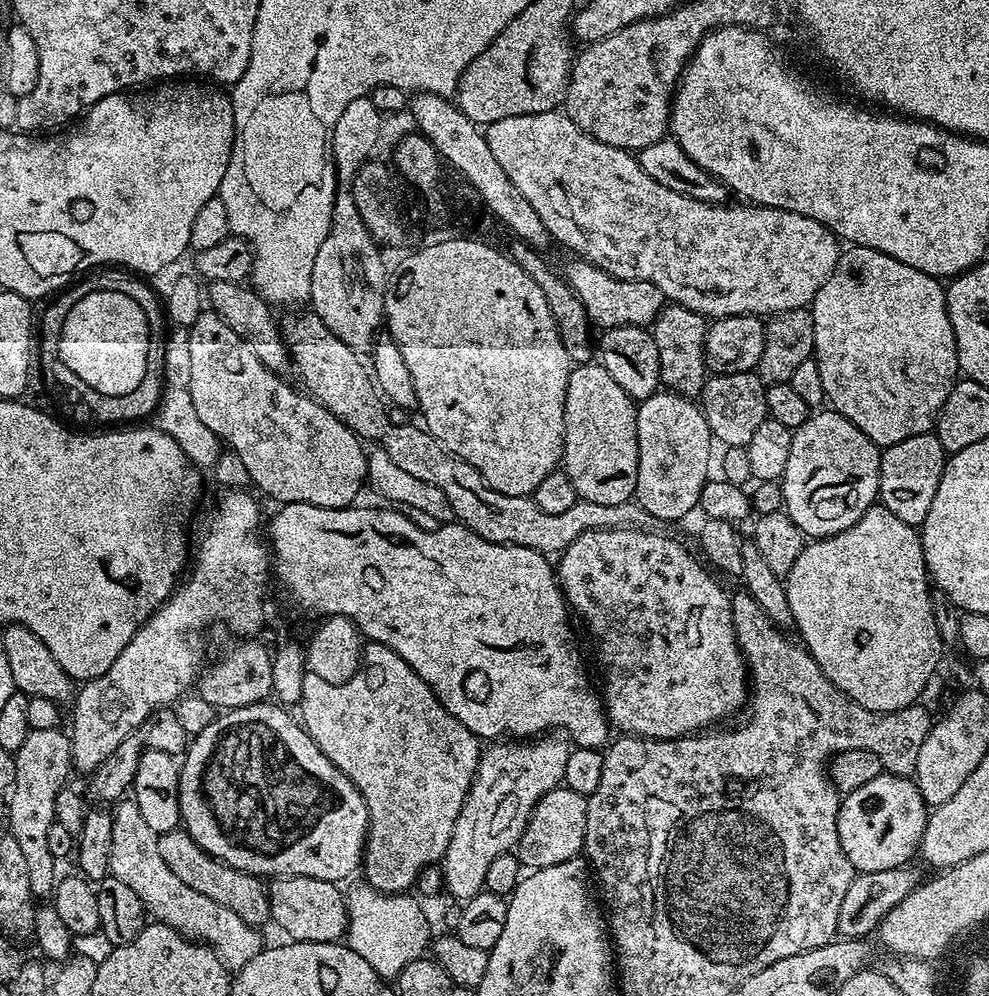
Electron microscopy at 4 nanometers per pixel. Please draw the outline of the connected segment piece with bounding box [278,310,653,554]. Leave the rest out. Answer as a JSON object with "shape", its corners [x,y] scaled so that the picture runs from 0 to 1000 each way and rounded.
{"shape":[[[291,311],[286,318],[282,318],[283,335],[287,338],[287,346],[291,349],[294,368],[299,368],[299,373],[303,377],[303,382],[308,386],[310,397],[321,402],[327,410],[334,412],[344,423],[365,443],[376,443],[379,449],[390,452],[394,456],[395,462],[401,466],[405,472],[412,472],[418,480],[424,480],[426,484],[435,484],[435,488],[443,488],[447,496],[451,496],[451,504],[455,504],[458,519],[464,525],[470,526],[479,536],[491,540],[491,544],[501,546],[519,546],[520,548],[532,548],[541,554],[551,556],[565,556],[580,544],[590,534],[597,532],[609,532],[610,530],[649,530],[654,531],[660,525],[659,518],[652,510],[647,509],[642,504],[626,506],[625,508],[608,508],[605,504],[583,501],[576,512],[571,512],[569,516],[551,516],[549,512],[544,512],[544,508],[539,504],[537,498],[517,498],[508,496],[499,492],[489,483],[487,476],[475,468],[467,460],[463,460],[439,436],[435,436],[432,430],[422,428],[417,424],[412,426],[395,426],[392,423],[389,403],[386,401],[379,385],[374,384],[374,369],[371,364],[363,361],[362,353],[352,347],[350,343],[344,342],[342,338],[334,333],[323,319],[322,315],[314,311]]]}

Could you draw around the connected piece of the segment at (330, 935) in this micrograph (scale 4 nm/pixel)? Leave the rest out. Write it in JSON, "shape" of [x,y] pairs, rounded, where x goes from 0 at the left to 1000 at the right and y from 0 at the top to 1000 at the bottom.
{"shape":[[[284,880],[271,888],[271,901],[275,907],[274,927],[280,928],[288,936],[290,943],[295,946],[326,946],[339,948],[349,943],[352,935],[352,906],[349,897],[344,896],[343,887],[313,882],[312,880]]]}

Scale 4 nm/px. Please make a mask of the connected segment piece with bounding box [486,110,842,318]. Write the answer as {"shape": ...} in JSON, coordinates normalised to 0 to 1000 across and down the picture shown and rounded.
{"shape":[[[569,111],[508,118],[504,122],[492,126],[491,136],[499,159],[504,159],[504,163],[508,167],[508,171],[512,171],[516,183],[520,183],[520,187],[524,187],[524,191],[528,191],[532,203],[536,203],[536,207],[540,207],[540,211],[544,211],[544,219],[548,219],[548,223],[552,223],[552,231],[563,246],[567,245],[568,248],[575,249],[578,255],[585,260],[597,262],[601,267],[613,271],[619,277],[630,281],[661,283],[661,287],[665,287],[678,304],[702,311],[707,317],[713,319],[730,317],[777,319],[786,313],[817,309],[821,300],[827,295],[827,291],[831,291],[835,279],[839,279],[843,267],[849,262],[850,242],[831,223],[827,223],[823,219],[815,219],[811,215],[794,209],[769,209],[756,203],[715,205],[698,199],[694,195],[686,195],[681,191],[669,187],[666,183],[661,183],[661,179],[657,179],[657,175],[653,175],[653,171],[649,171],[646,160],[638,152],[623,150],[621,147],[603,142],[590,134]]]}

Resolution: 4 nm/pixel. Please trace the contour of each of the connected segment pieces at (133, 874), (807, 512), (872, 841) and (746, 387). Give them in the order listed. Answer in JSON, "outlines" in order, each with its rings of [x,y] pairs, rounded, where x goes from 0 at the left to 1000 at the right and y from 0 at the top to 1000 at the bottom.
{"outlines":[[[[122,802],[113,815],[113,824],[115,841],[111,844],[109,874],[144,902],[147,917],[155,925],[177,932],[192,944],[209,948],[233,974],[249,970],[253,962],[264,956],[265,947],[259,937],[262,935],[256,929],[245,926],[245,922],[241,922],[237,914],[229,914],[224,906],[216,906],[216,902],[208,902],[208,898],[192,894],[192,890],[188,890],[188,886],[168,869],[164,857],[160,857],[160,837],[152,833],[148,821],[144,821],[144,813],[137,802]]],[[[825,412],[811,428],[803,431],[799,444],[799,461],[791,479],[793,494],[792,513],[813,534],[814,539],[842,538],[868,524],[876,512],[887,505],[890,497],[891,451],[863,424],[840,412]]],[[[892,777],[884,785],[856,796],[849,804],[845,828],[851,853],[862,872],[871,877],[915,870],[921,864],[918,862],[927,858],[939,814],[939,808],[917,779]]],[[[763,372],[746,376],[717,377],[708,393],[706,405],[721,439],[729,442],[729,447],[737,450],[755,450],[758,440],[766,433],[766,428],[778,421],[775,408],[777,391]]]]}

